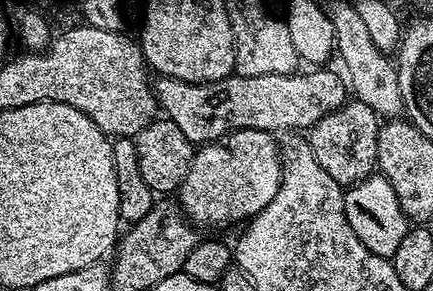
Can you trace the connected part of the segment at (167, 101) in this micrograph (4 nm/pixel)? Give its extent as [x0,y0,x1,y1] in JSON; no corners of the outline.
[152,67,347,147]

